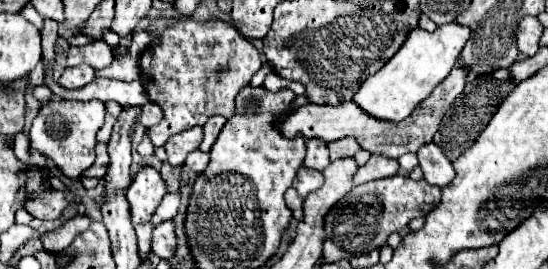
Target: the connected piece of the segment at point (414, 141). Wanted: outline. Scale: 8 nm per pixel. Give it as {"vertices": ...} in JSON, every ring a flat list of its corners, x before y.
{"vertices":[[454,68,448,74,448,78,444,78,444,82,440,82,440,86,436,86,436,90,424,102,420,102,420,106,416,106,416,110,406,120,402,120,398,124,376,120,376,118,368,116,364,110,360,110,354,102,342,102,338,106,326,106,326,104,324,106,318,106,318,104,300,106,294,112,290,112,288,116,278,118,276,128,286,138,296,138,300,134,306,140,308,138,320,138,324,142,354,136,358,140,358,144,362,148,366,148,368,152,386,154,388,158,400,158,406,152,418,152,420,146,424,146,432,140,432,136,436,134,436,130,438,130,444,114,448,112,450,104,464,90,466,74,468,74,466,68]]}

